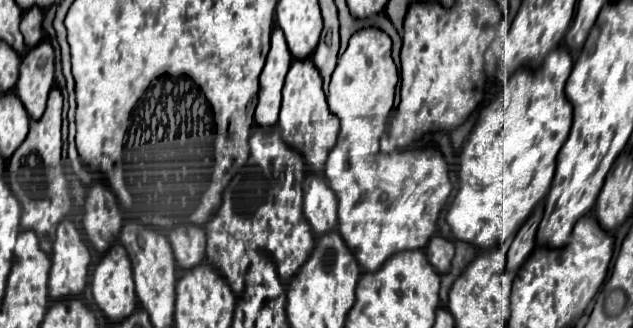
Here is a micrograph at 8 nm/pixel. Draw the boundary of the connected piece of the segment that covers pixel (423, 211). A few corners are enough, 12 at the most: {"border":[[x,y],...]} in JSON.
{"border":[[358,30],[328,88],[324,176],[366,272],[424,248],[452,192],[430,146],[380,152],[398,70]]}

